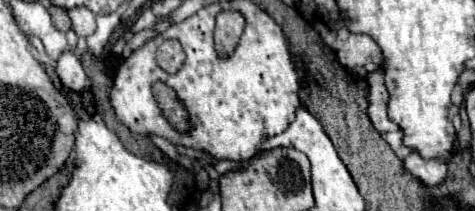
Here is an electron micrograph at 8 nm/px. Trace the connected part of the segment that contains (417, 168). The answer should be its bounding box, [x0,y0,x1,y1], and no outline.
[404,152,446,186]

